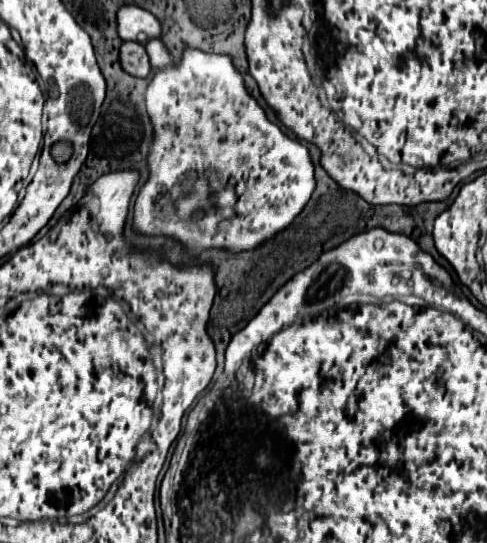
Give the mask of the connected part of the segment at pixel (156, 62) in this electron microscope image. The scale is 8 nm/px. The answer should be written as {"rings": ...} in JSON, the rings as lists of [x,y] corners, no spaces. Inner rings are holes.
{"rings":[[[148,39],[144,45],[148,57],[150,57],[150,65],[152,67],[164,67],[170,63],[170,55],[166,51],[166,47],[162,45],[160,39]]]}

